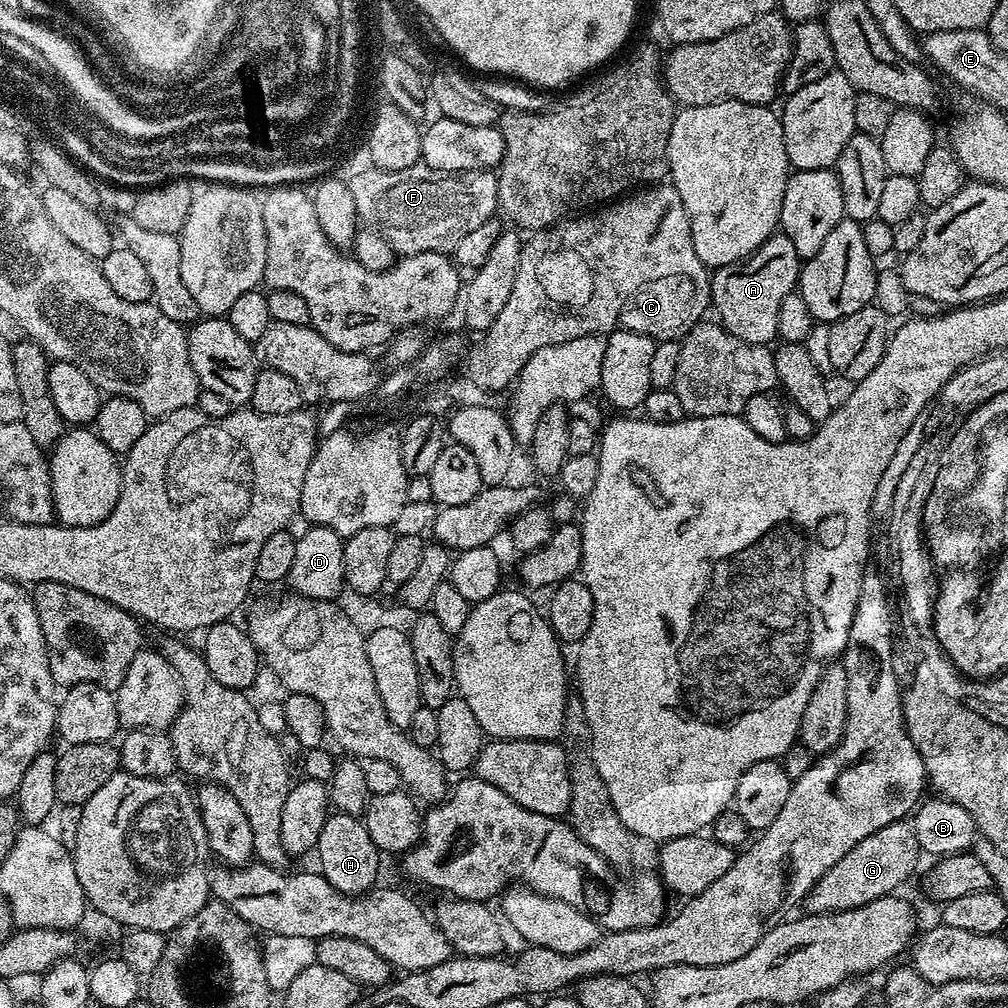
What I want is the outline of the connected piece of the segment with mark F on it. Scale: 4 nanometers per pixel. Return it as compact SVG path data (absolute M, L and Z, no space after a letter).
M417 162L397 172L377 166L353 175L347 186L354 200L357 221L382 234L400 256L423 252L452 254L462 234L470 234L470 230L497 215L496 177L497 173L492 170L449 174Z

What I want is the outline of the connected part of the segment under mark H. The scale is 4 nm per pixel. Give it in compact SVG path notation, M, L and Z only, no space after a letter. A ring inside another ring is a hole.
M333 811L322 826L322 834L318 834L314 856L320 859L320 875L326 878L326 882L330 882L330 886L334 886L334 890L342 894L358 896L377 883L376 871L380 868L382 853L374 846L363 819L359 816Z

